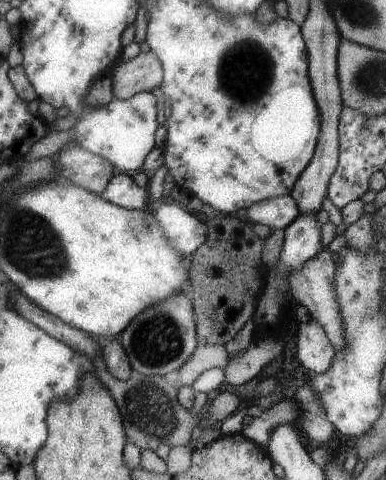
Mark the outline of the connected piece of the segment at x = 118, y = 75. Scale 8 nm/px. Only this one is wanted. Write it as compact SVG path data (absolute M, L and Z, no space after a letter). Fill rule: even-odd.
M150 50L147 53L139 52L134 58L119 64L116 71L113 72L111 79L113 98L124 100L141 92L150 93L153 88L160 86L162 75L163 70L155 54Z

